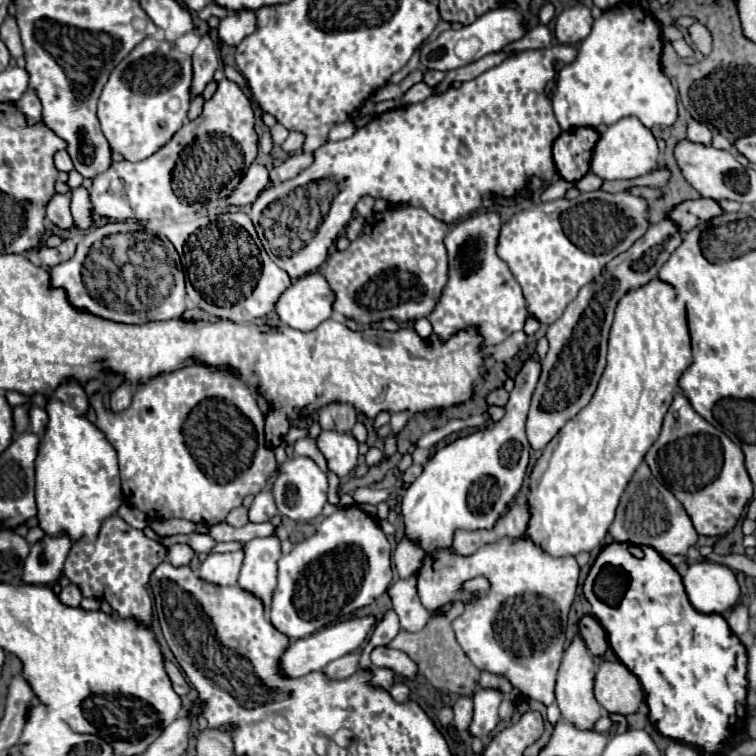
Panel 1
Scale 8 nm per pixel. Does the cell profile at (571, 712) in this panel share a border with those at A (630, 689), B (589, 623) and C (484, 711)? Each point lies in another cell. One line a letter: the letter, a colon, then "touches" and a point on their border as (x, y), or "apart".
A: touches (593, 692)
B: touches (587, 646)
C: apart

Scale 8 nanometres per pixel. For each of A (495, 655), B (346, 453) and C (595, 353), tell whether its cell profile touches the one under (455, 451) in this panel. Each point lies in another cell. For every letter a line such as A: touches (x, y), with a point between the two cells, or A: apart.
A: touches (437, 549)
B: apart
C: touches (529, 406)

